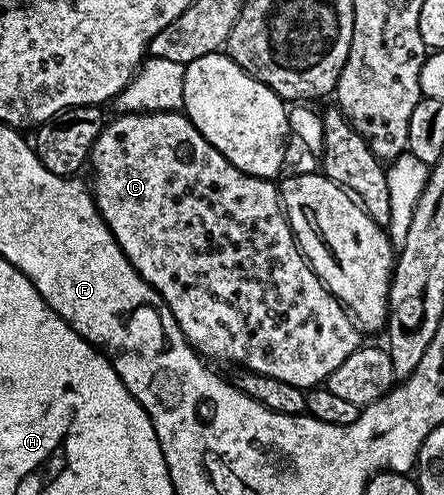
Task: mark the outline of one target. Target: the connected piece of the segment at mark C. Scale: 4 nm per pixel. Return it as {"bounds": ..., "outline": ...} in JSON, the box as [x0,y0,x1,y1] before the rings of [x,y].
{"bounds":[89,110,361,390],"outline":[[[128,110],[114,117],[116,120],[108,119],[103,125],[101,134],[97,138],[97,142],[93,142],[91,147],[91,155],[89,157],[89,172],[95,175],[95,184],[93,183],[93,195],[95,197],[95,205],[101,214],[101,218],[109,226],[109,230],[113,234],[113,238],[117,238],[117,242],[121,246],[121,250],[125,254],[125,258],[137,270],[137,274],[141,274],[141,278],[145,278],[145,282],[149,282],[149,286],[157,294],[163,296],[163,301],[169,306],[169,310],[173,314],[173,318],[177,322],[177,326],[185,334],[187,343],[199,353],[200,356],[208,361],[228,360],[231,364],[243,364],[242,366],[248,372],[255,372],[258,376],[268,376],[269,378],[281,378],[281,382],[293,382],[293,386],[310,390],[316,386],[322,385],[329,378],[329,374],[333,374],[333,370],[337,370],[337,366],[341,366],[341,362],[345,362],[345,358],[349,358],[349,354],[353,354],[361,347],[360,329],[357,327],[352,315],[343,307],[343,304],[332,294],[328,288],[321,282],[321,278],[313,271],[307,259],[299,251],[299,245],[295,242],[295,236],[291,232],[291,225],[288,224],[286,215],[283,211],[283,201],[279,195],[279,189],[274,179],[263,179],[261,177],[253,177],[243,173],[241,170],[233,166],[220,150],[217,150],[198,132],[197,126],[193,124],[187,115],[182,111],[174,112],[140,112],[138,110]]]}

